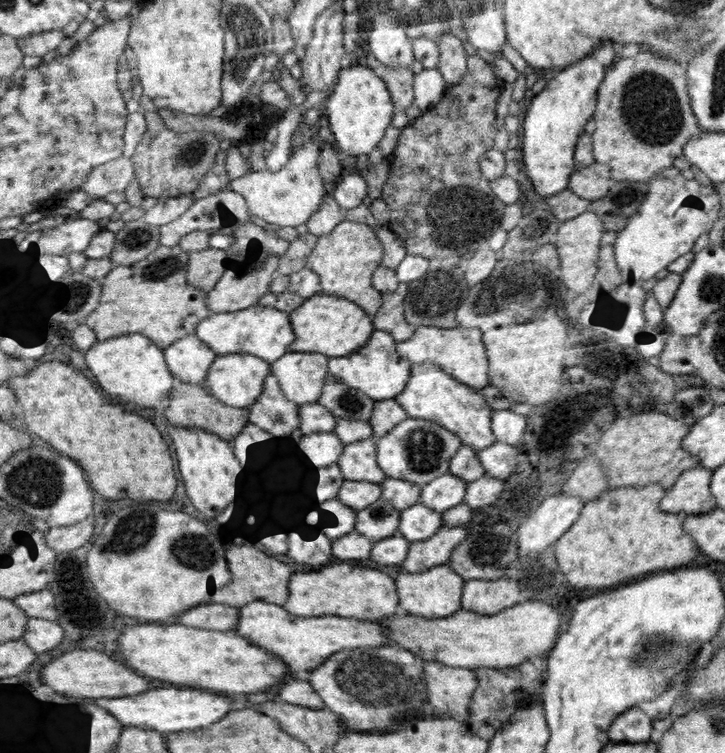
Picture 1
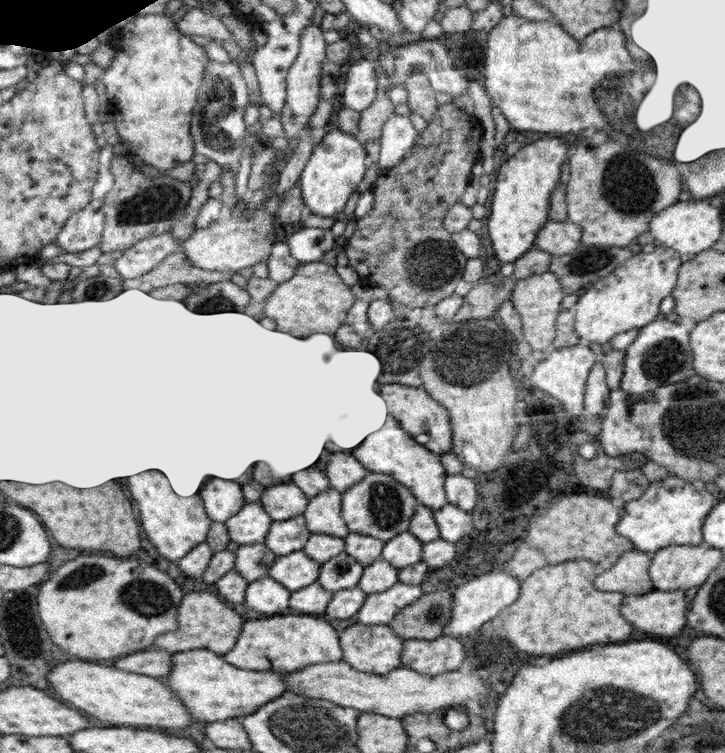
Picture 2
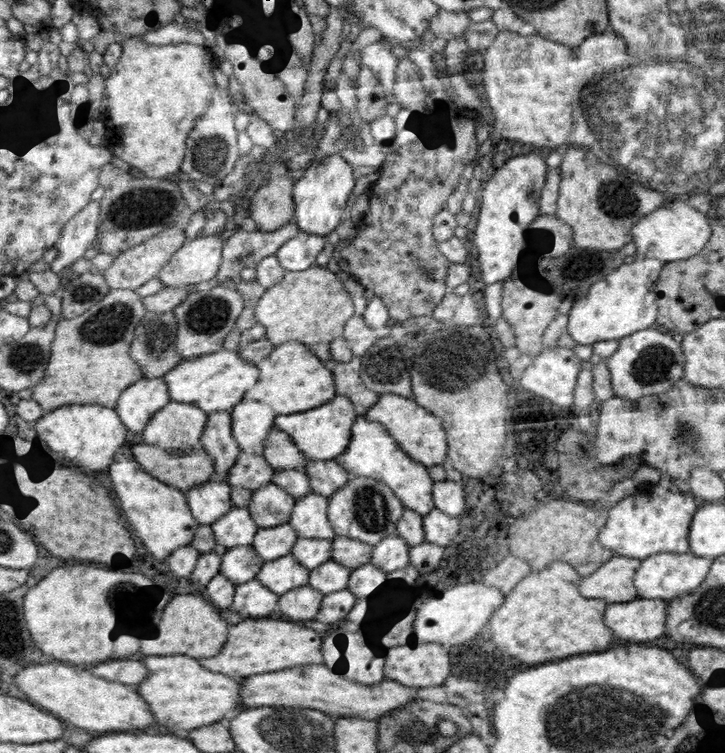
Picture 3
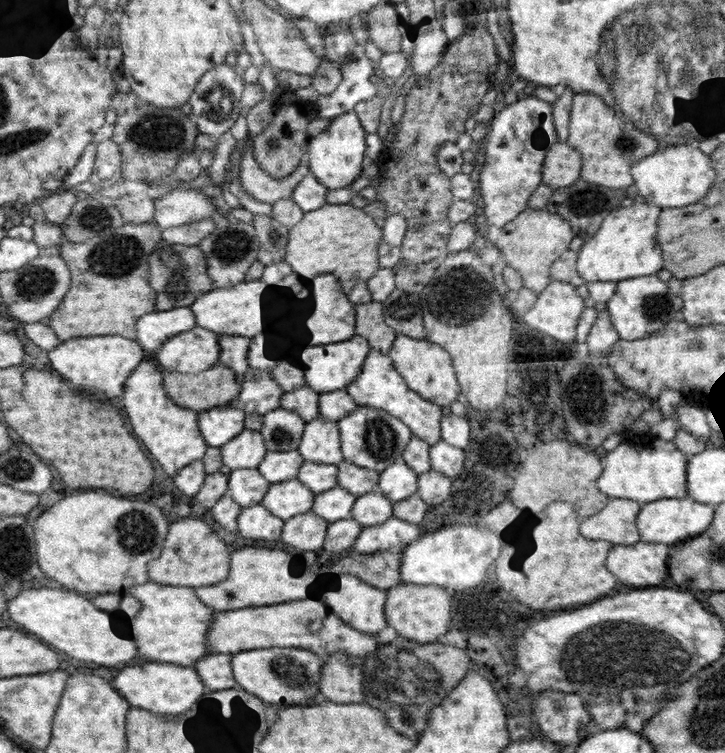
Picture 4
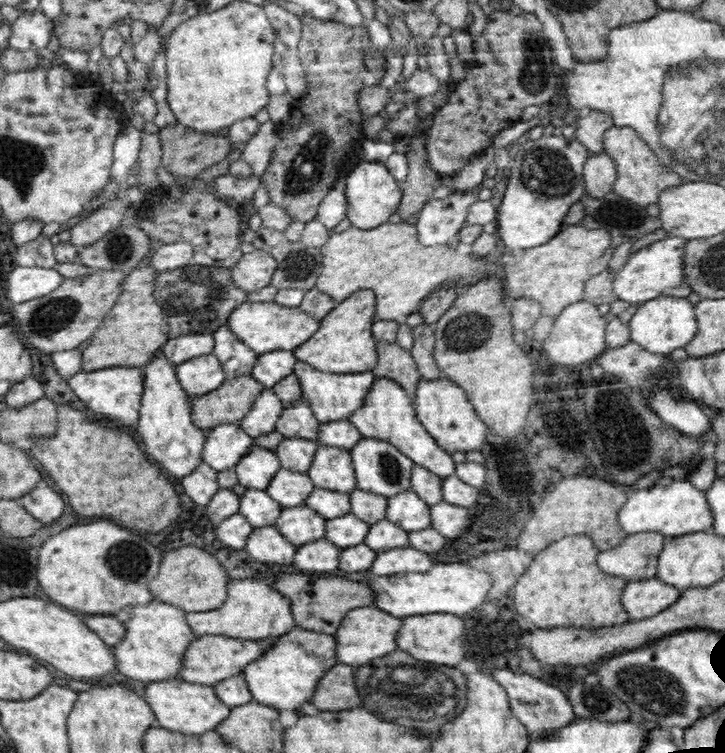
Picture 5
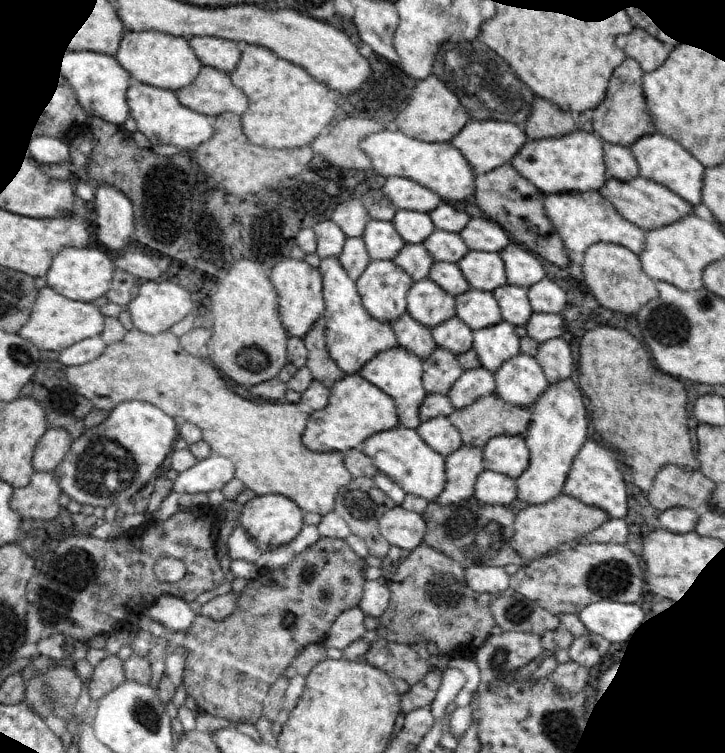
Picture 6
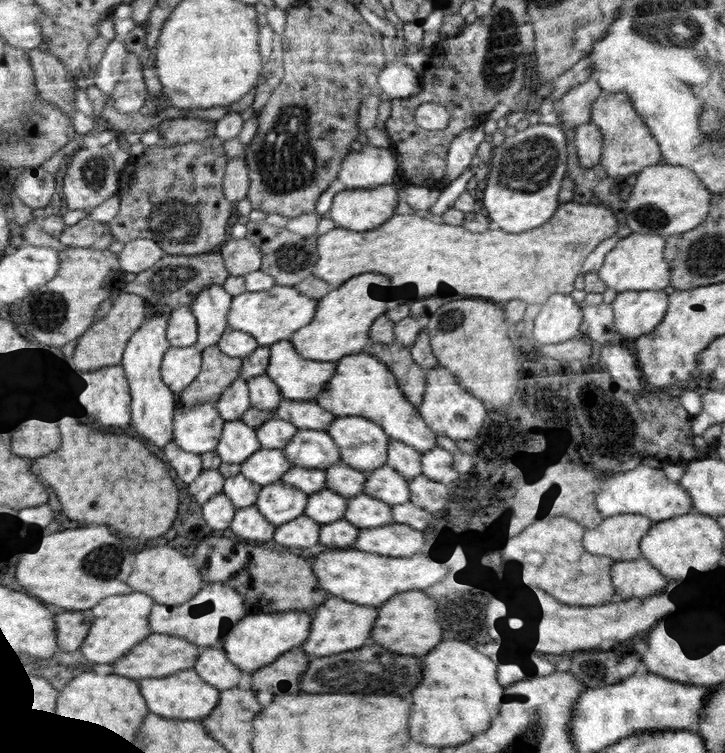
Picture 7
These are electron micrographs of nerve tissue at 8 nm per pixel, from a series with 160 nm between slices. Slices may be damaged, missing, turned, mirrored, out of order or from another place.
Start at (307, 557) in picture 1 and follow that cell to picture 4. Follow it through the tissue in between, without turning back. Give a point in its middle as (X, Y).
(257, 523)

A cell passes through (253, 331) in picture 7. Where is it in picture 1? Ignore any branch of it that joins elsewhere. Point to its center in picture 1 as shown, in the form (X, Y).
(260, 331)

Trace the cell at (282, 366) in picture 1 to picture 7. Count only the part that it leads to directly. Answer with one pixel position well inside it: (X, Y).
(235, 343)

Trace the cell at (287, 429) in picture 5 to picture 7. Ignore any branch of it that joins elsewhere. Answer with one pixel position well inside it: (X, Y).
(264, 395)

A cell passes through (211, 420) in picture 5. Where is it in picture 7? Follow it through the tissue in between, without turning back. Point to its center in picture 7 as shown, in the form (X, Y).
(218, 373)

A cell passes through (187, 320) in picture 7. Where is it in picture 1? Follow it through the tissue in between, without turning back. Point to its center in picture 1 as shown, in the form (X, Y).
(190, 358)

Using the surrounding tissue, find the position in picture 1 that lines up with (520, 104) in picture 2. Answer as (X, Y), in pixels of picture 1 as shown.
(540, 43)

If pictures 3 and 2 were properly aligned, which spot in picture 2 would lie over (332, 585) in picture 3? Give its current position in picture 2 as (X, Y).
(342, 577)

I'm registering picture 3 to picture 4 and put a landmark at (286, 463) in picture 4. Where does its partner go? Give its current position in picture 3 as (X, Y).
(276, 536)

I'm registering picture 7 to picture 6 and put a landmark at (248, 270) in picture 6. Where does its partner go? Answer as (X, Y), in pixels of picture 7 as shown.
(502, 401)

